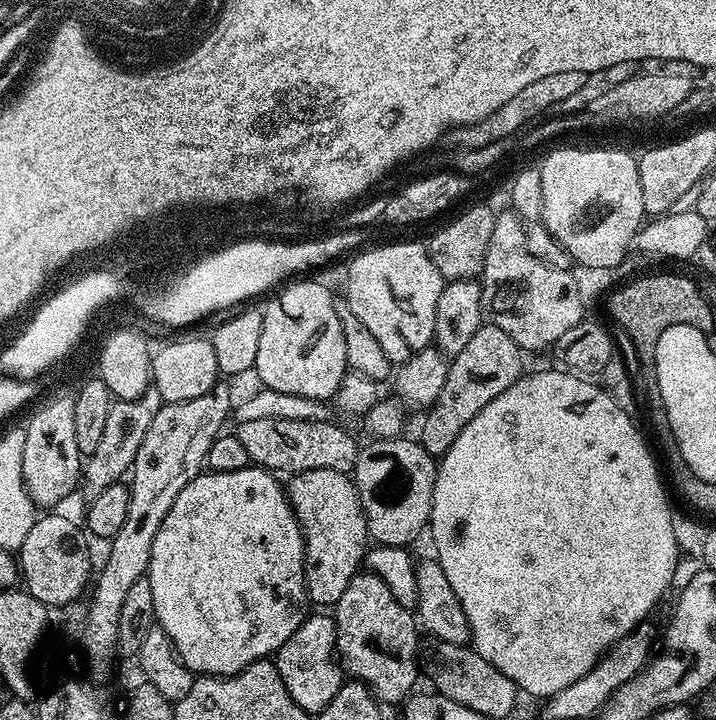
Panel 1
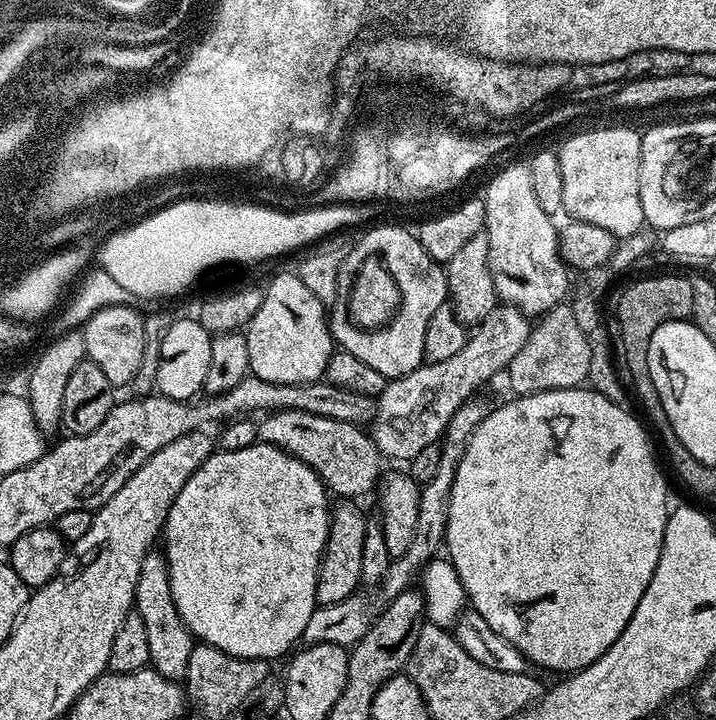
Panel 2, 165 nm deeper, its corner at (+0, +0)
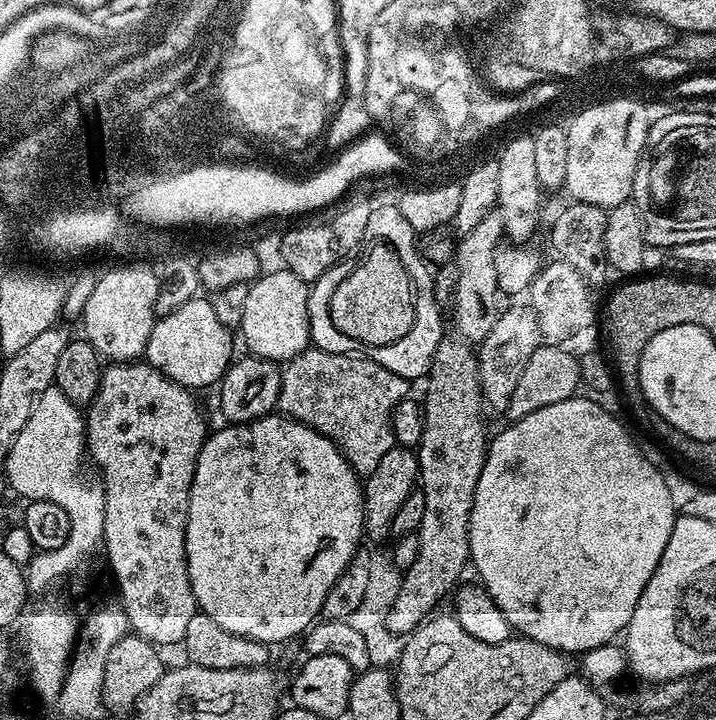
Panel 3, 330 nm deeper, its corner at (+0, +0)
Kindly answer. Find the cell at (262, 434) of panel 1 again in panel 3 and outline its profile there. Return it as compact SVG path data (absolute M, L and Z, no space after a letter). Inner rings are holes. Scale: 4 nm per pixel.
M309 346L283 365L278 408L283 415L300 424L309 424L312 429L328 436L350 461L356 474L366 478L374 472L383 455L396 446L393 438L392 411L400 400L409 395L408 388L409 381L394 374L394 370L386 370L386 366L379 366L378 362L366 359L365 356L334 354L332 351Z

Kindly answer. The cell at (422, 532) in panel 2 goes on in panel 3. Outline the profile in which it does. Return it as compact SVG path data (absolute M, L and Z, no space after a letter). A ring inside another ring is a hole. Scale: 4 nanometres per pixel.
M529 305L526 306L503 309L493 329L479 343L477 349L480 392L483 394L485 405L491 411L493 409L500 414L507 411L510 396L518 384L518 377L522 374L523 367L544 340L540 330L539 315Z

